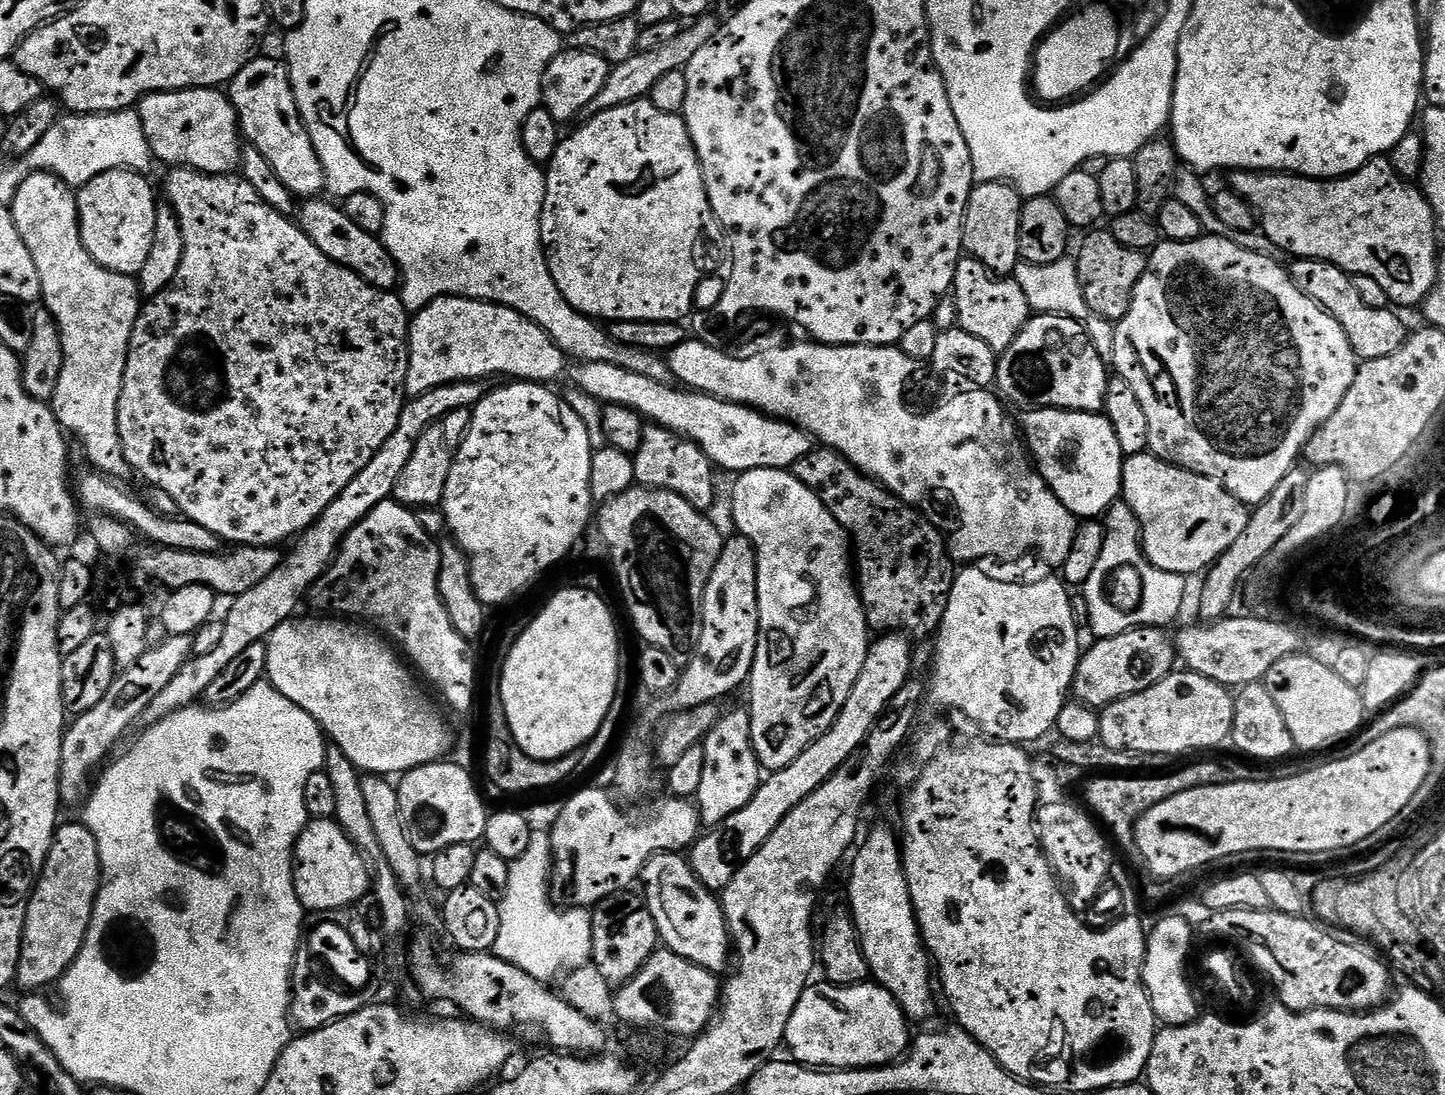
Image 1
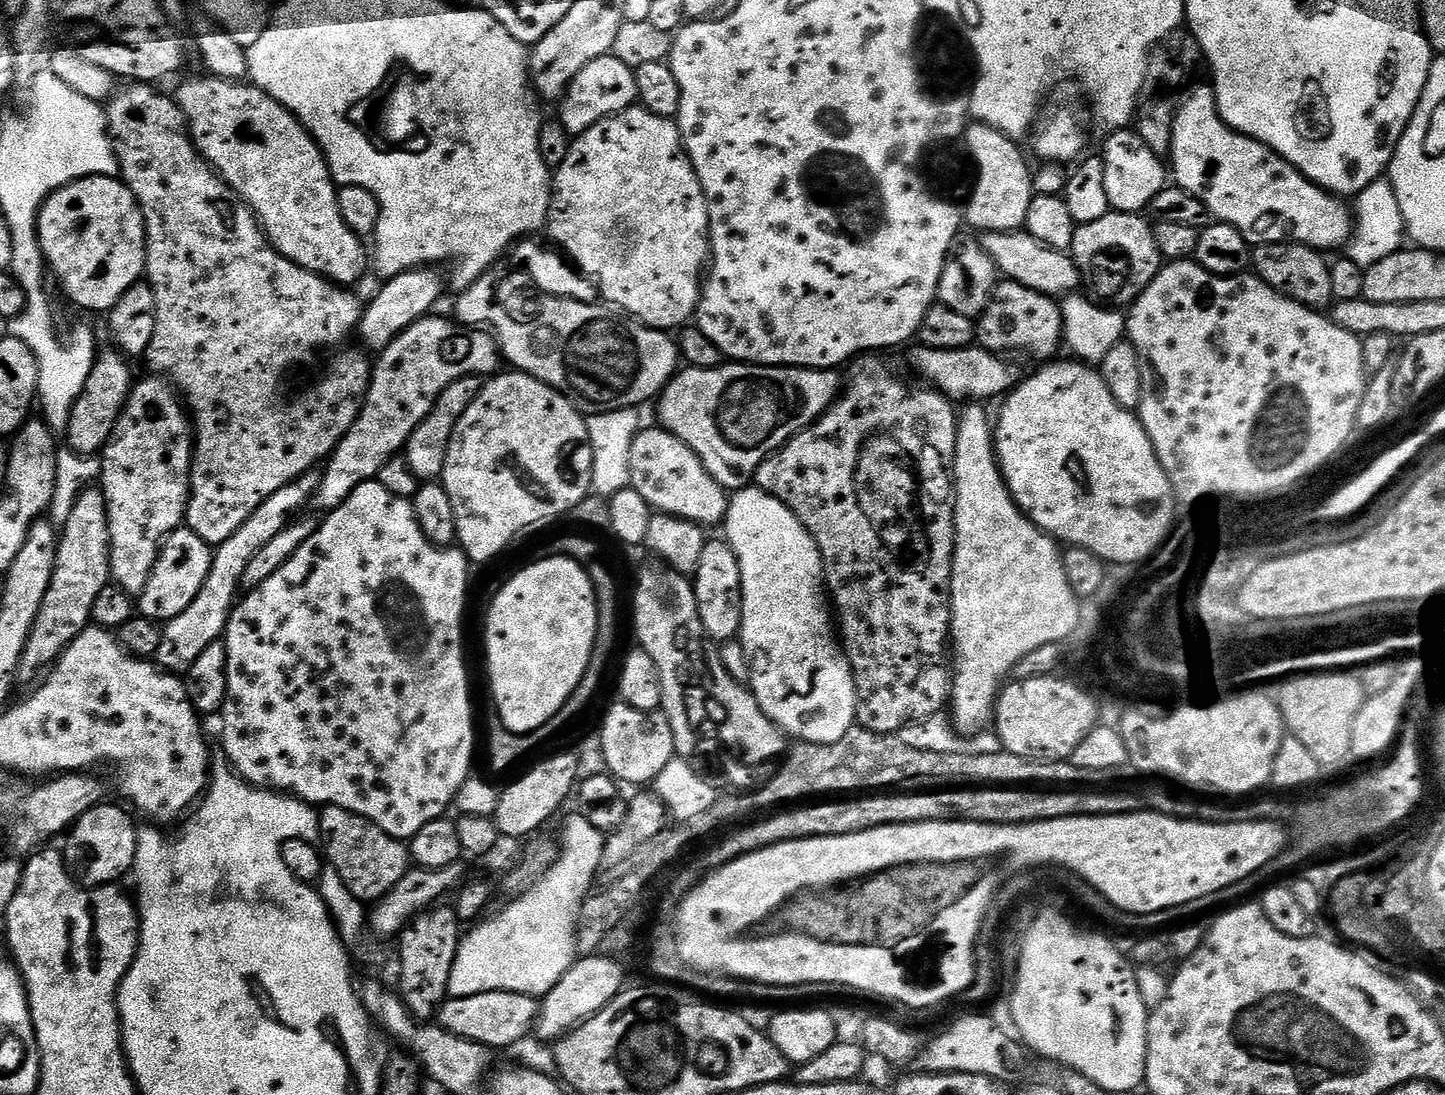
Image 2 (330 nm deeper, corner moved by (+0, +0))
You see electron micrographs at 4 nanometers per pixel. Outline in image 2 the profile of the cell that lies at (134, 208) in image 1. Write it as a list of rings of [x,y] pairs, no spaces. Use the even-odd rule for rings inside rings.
[[[88,176],[85,180],[75,180],[72,184],[67,184],[65,188],[61,188],[59,192],[53,192],[44,205],[40,207],[40,217],[36,223],[36,233],[40,239],[40,250],[44,255],[44,262],[49,273],[56,275],[58,283],[64,287],[64,292],[77,304],[80,308],[89,308],[92,312],[107,313],[118,302],[118,298],[122,298],[122,294],[126,294],[126,290],[130,290],[130,286],[134,286],[145,275],[144,266],[144,250],[146,241],[144,239],[144,215],[140,212],[140,204],[134,198],[134,194],[125,186],[123,180],[116,176]]]

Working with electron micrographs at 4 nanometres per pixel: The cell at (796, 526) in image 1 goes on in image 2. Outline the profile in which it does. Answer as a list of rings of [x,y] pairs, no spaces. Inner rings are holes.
[[[749,486],[739,489],[728,501],[728,513],[724,515],[722,528],[728,531],[726,543],[732,547],[738,558],[740,567],[740,609],[742,610],[742,622],[740,623],[740,645],[746,650],[746,658],[750,666],[750,691],[755,696],[758,706],[774,722],[776,727],[784,733],[785,737],[793,741],[805,744],[833,744],[838,742],[856,724],[856,683],[852,677],[850,662],[844,657],[844,649],[838,639],[837,629],[834,627],[834,616],[830,611],[830,596],[826,591],[824,582],[824,559],[820,553],[819,546],[809,534],[808,528],[798,522],[793,514],[781,500],[766,494],[762,489]]]

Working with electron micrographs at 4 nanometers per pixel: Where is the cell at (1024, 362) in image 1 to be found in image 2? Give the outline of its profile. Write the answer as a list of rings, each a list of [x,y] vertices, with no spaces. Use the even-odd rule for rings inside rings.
[[[1007,278],[997,283],[990,298],[990,306],[978,317],[976,340],[979,347],[997,354],[1008,352],[1029,352],[1037,356],[1040,362],[1048,362],[1062,348],[1064,338],[1064,319],[1060,313],[1060,304],[1053,297],[1038,290],[1030,290],[1018,282]]]

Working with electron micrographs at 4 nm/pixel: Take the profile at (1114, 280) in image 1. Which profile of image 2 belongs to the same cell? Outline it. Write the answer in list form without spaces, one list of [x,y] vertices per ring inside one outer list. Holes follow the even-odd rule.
[[[1109,210],[1098,222],[1077,227],[1070,255],[1089,297],[1108,306],[1128,306],[1144,293],[1162,267],[1152,230],[1153,225],[1141,213],[1115,210]]]

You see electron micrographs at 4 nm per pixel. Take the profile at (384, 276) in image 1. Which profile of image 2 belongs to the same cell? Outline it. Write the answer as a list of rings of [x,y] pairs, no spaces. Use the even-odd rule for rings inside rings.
[[[203,78],[204,80],[188,80],[181,86],[177,92],[174,92],[174,99],[183,110],[185,118],[190,125],[190,135],[192,143],[195,144],[200,155],[204,157],[204,161],[210,165],[214,171],[229,184],[236,195],[244,201],[252,210],[252,215],[260,221],[261,229],[268,238],[268,243],[272,247],[277,248],[287,260],[293,260],[298,266],[302,266],[306,270],[316,272],[325,280],[331,280],[332,283],[341,286],[356,286],[360,279],[364,276],[364,271],[369,271],[370,256],[364,253],[365,241],[361,237],[356,236],[346,226],[346,222],[342,222],[342,214],[338,210],[338,191],[337,185],[334,183],[332,174],[328,170],[328,164],[324,161],[324,154],[320,151],[320,147],[313,140],[303,124],[297,120],[296,116],[290,110],[286,110],[286,106],[282,106],[274,98],[270,98],[270,94],[266,94],[262,89],[256,87],[251,82],[237,82],[235,80],[217,80],[215,78]]]

